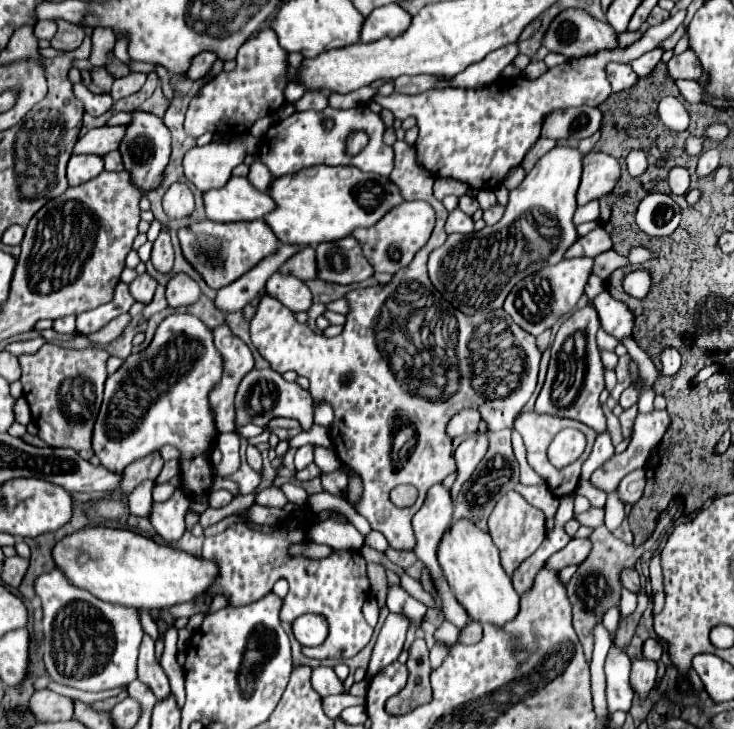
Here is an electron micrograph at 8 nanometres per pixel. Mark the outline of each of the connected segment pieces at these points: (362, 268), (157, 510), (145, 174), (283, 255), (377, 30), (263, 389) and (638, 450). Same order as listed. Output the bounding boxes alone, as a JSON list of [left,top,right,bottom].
[[316,235,374,283],[150,489,190,543],[120,111,170,193],[214,247,302,311],[360,3,412,43],[236,369,314,431],[590,411,670,493]]

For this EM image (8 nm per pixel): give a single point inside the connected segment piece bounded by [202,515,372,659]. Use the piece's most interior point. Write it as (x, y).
(249, 563)

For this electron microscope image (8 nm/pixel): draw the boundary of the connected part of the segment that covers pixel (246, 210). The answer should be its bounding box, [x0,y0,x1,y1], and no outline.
[204,177,276,221]

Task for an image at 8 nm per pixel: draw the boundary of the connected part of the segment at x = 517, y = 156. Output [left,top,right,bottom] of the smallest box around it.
[374,11,686,189]

